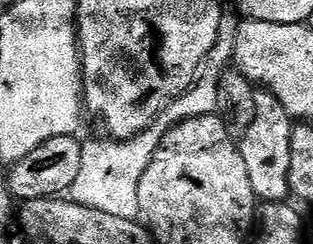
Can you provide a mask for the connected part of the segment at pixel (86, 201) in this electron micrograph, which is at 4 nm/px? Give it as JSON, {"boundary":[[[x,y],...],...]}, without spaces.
{"boundary":[[[221,40],[212,50],[211,61],[203,67],[195,86],[191,86],[182,96],[170,100],[162,112],[138,136],[113,140],[107,136],[99,136],[93,142],[85,141],[82,152],[82,168],[74,179],[70,191],[71,201],[82,204],[86,208],[94,208],[98,212],[106,212],[106,216],[122,216],[125,224],[131,223],[138,215],[138,184],[142,180],[142,172],[150,168],[150,160],[154,152],[158,152],[158,144],[178,124],[192,120],[198,116],[216,114],[218,111],[218,80],[226,69],[226,63],[232,56],[232,42]]]}

